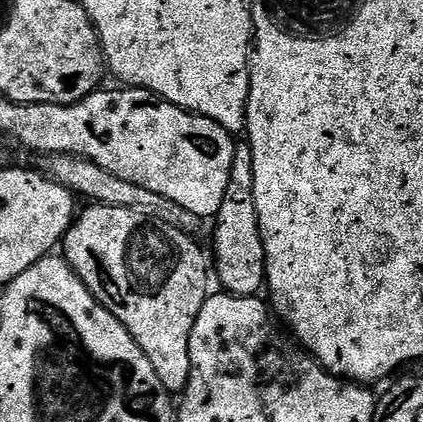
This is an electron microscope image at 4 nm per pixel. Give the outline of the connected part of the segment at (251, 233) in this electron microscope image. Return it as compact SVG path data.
M238 142L234 146L234 161L232 162L232 174L228 178L228 190L224 194L224 206L220 206L214 224L214 256L212 252L212 264L216 269L216 280L223 284L225 291L232 296L258 296L259 293L267 287L266 282L266 251L264 250L264 242L262 241L262 231L260 230L260 222L258 221L258 215L256 214L256 198L254 197L254 167L252 166L252 150L249 143Z

